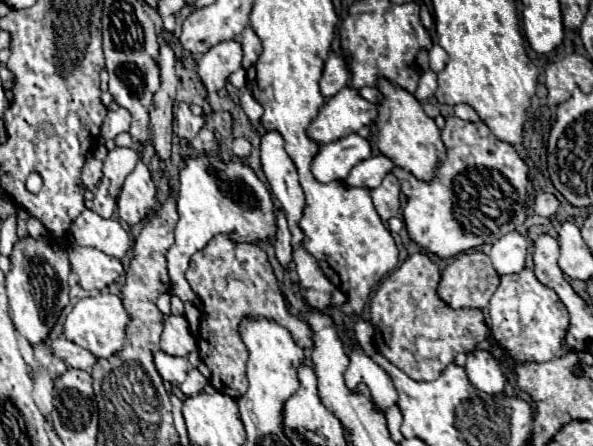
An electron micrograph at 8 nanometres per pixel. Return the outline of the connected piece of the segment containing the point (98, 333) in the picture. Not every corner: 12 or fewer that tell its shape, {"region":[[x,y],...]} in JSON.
{"region":[[102,292],[78,300],[62,332],[100,360],[124,346],[128,314]]}

